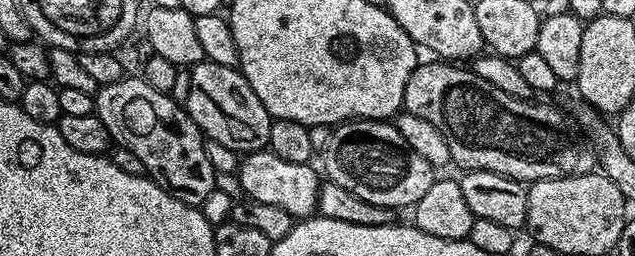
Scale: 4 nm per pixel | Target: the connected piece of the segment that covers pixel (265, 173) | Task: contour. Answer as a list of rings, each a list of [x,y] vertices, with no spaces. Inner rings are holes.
[[[269,148],[254,150],[252,154],[242,155],[237,179],[239,178],[239,186],[246,197],[261,200],[261,204],[285,208],[285,212],[289,212],[292,219],[302,220],[312,217],[319,205],[321,174],[313,167],[311,164],[292,164],[290,160],[281,160],[281,156],[277,156]]]

